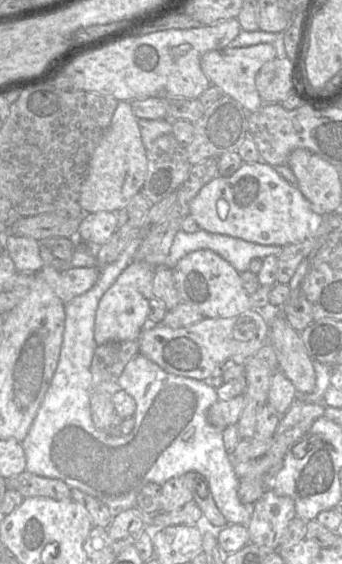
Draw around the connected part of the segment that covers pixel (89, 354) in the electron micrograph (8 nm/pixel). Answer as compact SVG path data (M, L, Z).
M131 240L114 262L99 265L98 279L93 287L65 304L65 327L58 365L29 432L21 442L26 457L26 471L60 479L71 489L76 488L95 497L112 511L113 516L135 507L138 493L147 483L162 486L171 478L187 472L198 472L206 478L215 504L227 523L247 526L252 517L254 504L240 502L240 479L234 471L232 457L225 449L223 430L207 420L208 409L219 401L214 387L202 380L168 373L144 355L138 354L127 363L118 379L120 389L125 390L136 402L133 430L122 437L111 436L97 429L92 420L91 364L97 347L94 340L96 311L102 296L135 259L141 241Z

